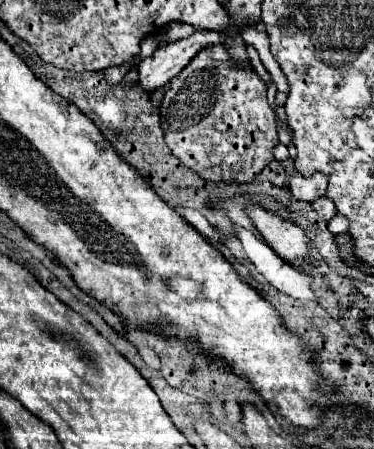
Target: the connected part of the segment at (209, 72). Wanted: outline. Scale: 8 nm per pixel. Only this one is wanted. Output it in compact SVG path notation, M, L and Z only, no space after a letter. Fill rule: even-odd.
M209 45L189 61L189 65L165 87L165 97L159 111L161 129L169 149L177 159L181 159L183 165L207 181L247 183L273 161L273 147L279 143L279 137L277 115L267 101L267 85L253 71L253 67L237 65L223 45Z

